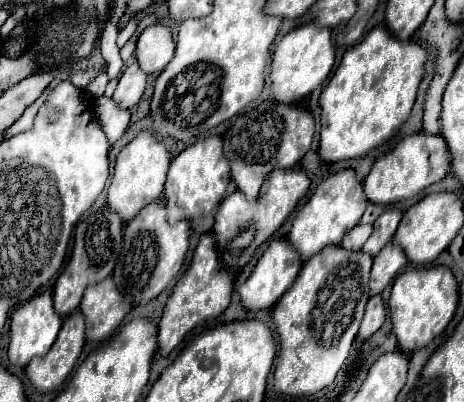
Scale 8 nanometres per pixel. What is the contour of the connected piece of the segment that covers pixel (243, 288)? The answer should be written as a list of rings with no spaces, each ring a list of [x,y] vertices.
[[[276,239],[270,243],[270,247],[264,251],[264,255],[260,257],[260,261],[256,263],[252,275],[240,285],[238,293],[240,293],[240,301],[246,309],[250,311],[260,311],[260,309],[268,309],[272,305],[276,305],[276,301],[288,291],[288,287],[294,283],[298,271],[302,267],[300,255],[296,253],[296,249],[286,241],[286,239]]]

